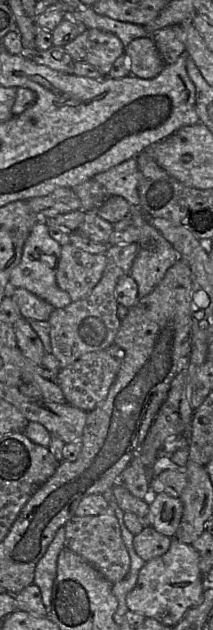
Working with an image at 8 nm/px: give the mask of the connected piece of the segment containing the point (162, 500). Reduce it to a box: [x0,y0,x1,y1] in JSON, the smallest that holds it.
[147,493,183,538]

